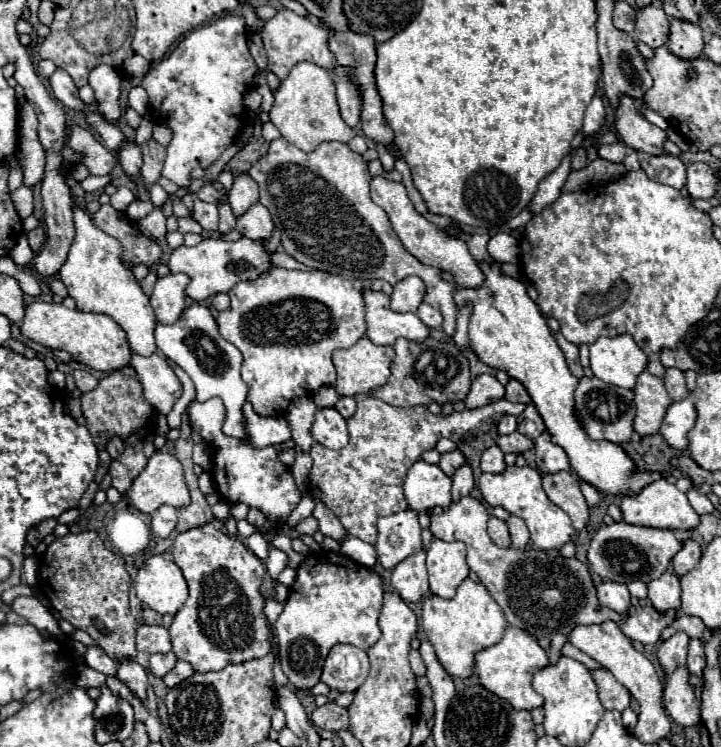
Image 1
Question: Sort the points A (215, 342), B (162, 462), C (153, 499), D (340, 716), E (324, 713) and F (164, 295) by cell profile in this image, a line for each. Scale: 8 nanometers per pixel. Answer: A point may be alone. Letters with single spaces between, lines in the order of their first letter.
A
B C
D E
F

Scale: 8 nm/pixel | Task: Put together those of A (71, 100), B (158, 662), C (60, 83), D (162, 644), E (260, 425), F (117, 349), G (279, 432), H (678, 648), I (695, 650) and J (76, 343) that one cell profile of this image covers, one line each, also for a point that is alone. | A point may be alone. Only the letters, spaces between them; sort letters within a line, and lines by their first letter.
A C
B
D
E G
F J
H
I

